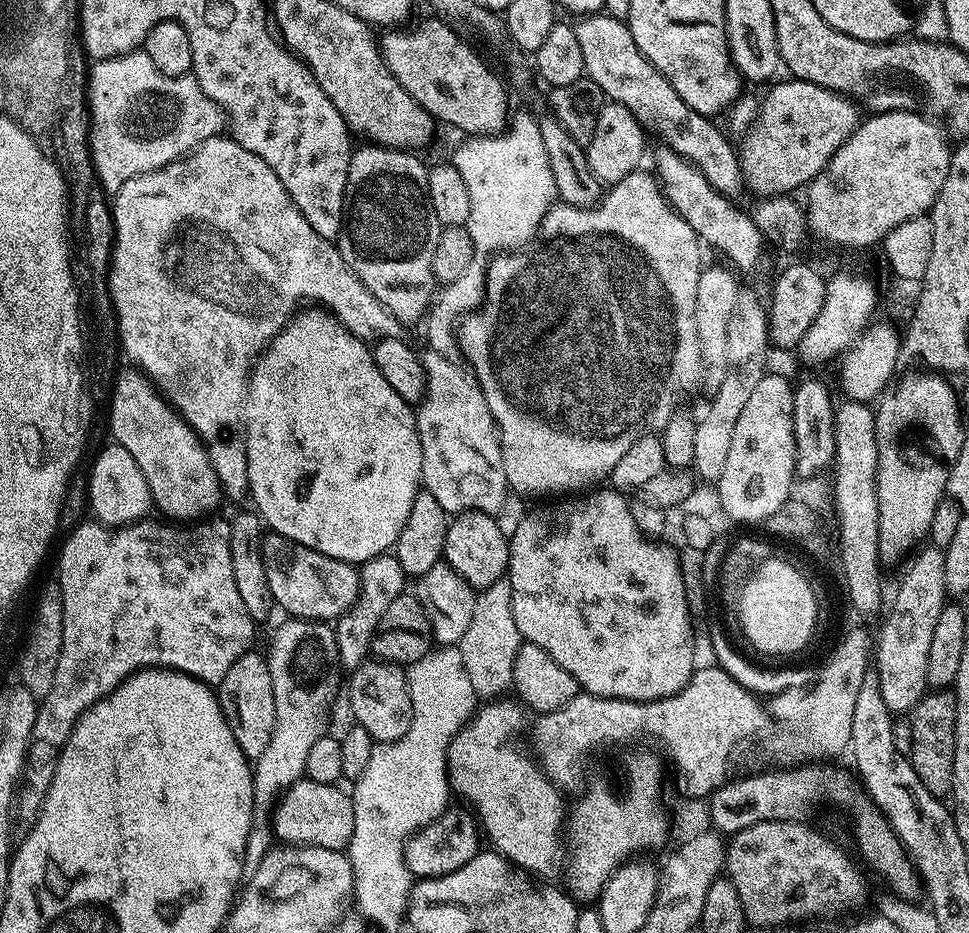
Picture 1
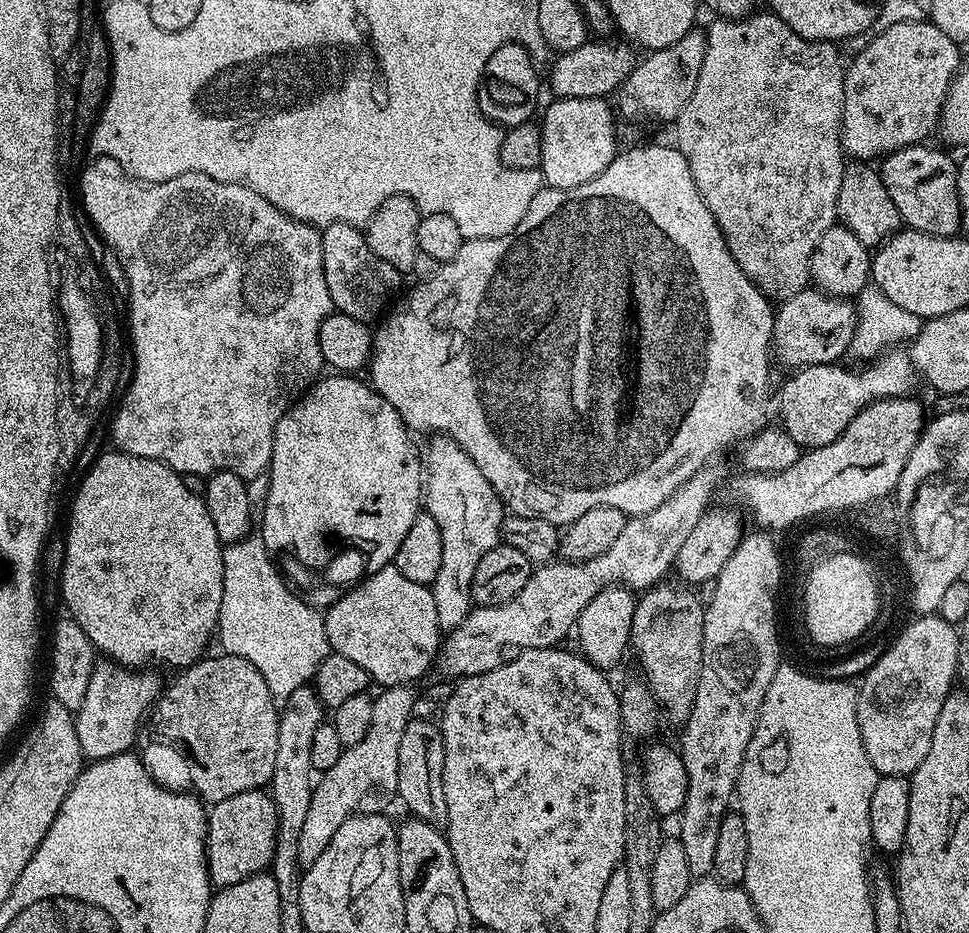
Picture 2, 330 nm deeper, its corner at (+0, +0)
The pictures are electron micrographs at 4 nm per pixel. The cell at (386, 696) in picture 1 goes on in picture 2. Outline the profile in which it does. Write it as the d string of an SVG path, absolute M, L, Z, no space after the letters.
M413 719L406 726L398 749L398 786L396 795L399 802L409 808L411 815L427 823L444 826L448 823L446 798L442 794L442 762L444 747L439 727L432 720Z

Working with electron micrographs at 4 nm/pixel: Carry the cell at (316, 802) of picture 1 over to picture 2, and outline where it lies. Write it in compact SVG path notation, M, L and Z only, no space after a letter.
M255 788L211 805L206 830L208 877L217 889L263 872L271 865L276 845L278 814L267 791Z

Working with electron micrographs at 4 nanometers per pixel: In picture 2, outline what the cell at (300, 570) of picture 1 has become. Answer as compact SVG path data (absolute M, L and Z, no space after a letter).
M394 566L378 570L372 576L365 576L359 584L353 584L323 613L326 626L328 647L332 652L342 654L342 658L350 658L350 662L358 662L366 670L369 681L379 683L385 688L400 685L415 685L437 663L437 653L441 649L442 629L438 622L438 610L434 602L431 587L418 582L410 582L406 574L402 574Z

